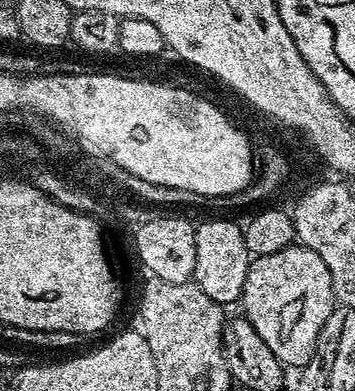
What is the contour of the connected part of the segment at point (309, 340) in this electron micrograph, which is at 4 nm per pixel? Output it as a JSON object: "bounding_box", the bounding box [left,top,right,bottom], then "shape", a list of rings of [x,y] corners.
{"bounding_box":[239,245,335,368],"shape":[[[290,245],[279,253],[258,255],[250,262],[247,281],[243,281],[243,293],[239,300],[243,318],[253,326],[255,333],[263,337],[267,349],[286,368],[306,367],[317,348],[319,333],[335,306],[331,273],[311,249]]]}

